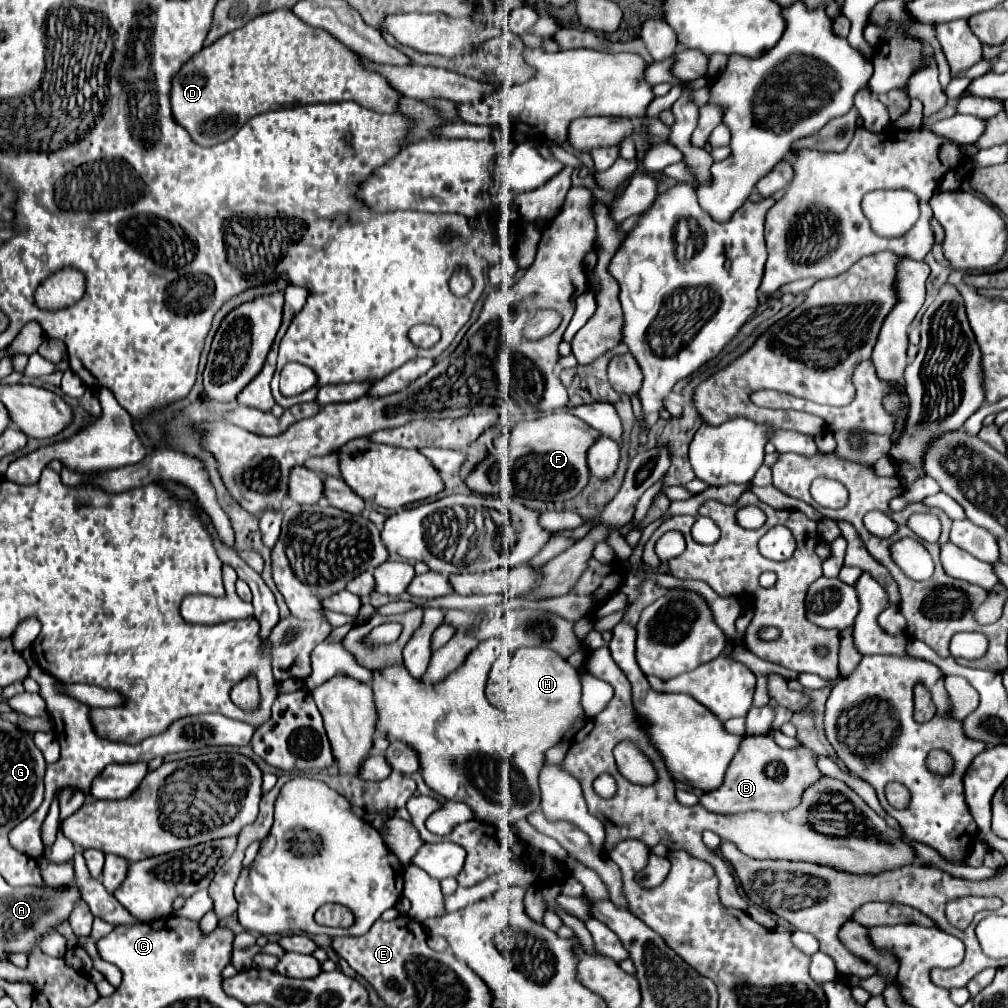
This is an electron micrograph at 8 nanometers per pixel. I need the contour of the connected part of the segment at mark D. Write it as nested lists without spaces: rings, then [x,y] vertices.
[[[275,10],[257,16],[243,28],[219,38],[211,46],[197,52],[171,80],[171,110],[177,124],[181,124],[191,140],[199,146],[217,146],[229,140],[249,118],[291,106],[319,104],[319,102],[357,102],[367,110],[391,114],[397,108],[399,94],[389,88],[385,78],[367,72],[357,54],[345,44],[335,40],[329,32],[313,28],[299,20],[291,10]]]

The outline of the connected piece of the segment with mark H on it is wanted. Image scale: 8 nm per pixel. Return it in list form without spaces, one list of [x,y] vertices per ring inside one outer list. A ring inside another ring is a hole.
[[[521,648],[513,654],[503,675],[505,706],[503,709],[493,708],[485,698],[487,680],[481,678],[481,672],[475,664],[475,652],[479,650],[469,652],[467,660],[463,660],[463,668],[459,668],[459,672],[451,672],[451,676],[447,676],[443,684],[435,684],[435,688],[427,688],[427,684],[423,684],[423,678],[413,678],[405,664],[373,670],[371,688],[375,694],[375,708],[379,708],[379,720],[375,726],[377,732],[383,734],[387,740],[407,740],[407,744],[411,744],[411,748],[419,752],[421,776],[431,790],[445,796],[447,800],[465,802],[473,808],[475,816],[481,822],[493,822],[497,818],[507,818],[509,822],[515,822],[539,810],[537,776],[543,766],[543,754],[547,748],[561,742],[565,730],[583,714],[579,702],[581,682],[577,670],[571,664],[567,664],[567,660],[563,660],[557,652],[551,652],[551,648]],[[501,760],[507,760],[511,764],[509,806],[503,806],[499,802],[499,776],[495,772],[499,772]]]

